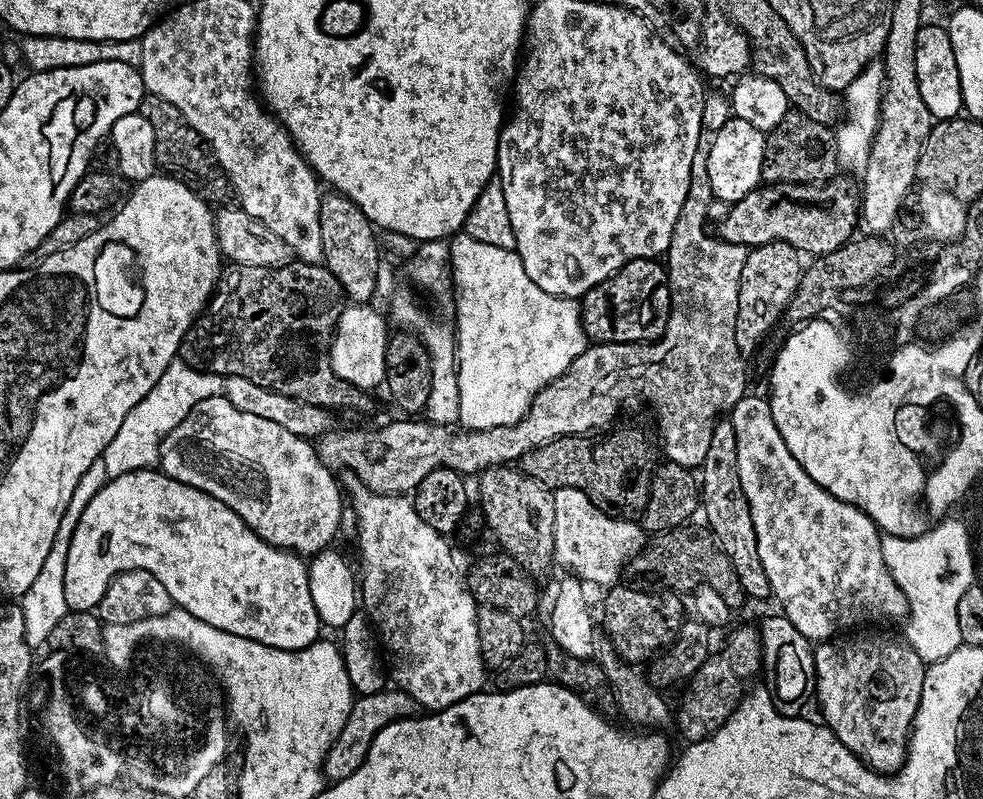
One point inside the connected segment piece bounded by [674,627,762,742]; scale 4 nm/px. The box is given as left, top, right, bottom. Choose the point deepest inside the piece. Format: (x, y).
(715, 690)

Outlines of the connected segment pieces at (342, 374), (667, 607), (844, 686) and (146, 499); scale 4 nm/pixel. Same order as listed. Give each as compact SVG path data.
M371 303L352 304L345 307L342 318L338 318L336 333L332 336L330 366L334 366L334 374L355 388L373 390L384 384L386 374L386 346L390 335L389 321Z
M613 586L603 593L604 628L608 631L607 643L626 663L640 666L645 662L651 661L657 653L675 643L680 634L680 627L683 626L686 619L686 613L684 613L684 608L686 612L686 604L685 601L683 604L683 602L680 601L683 599L671 590L643 592L640 588L624 587L625 586Z
M868 632L865 636L844 634L815 645L816 692L815 699L824 711L823 723L853 754L881 774L899 772L908 757L908 737L922 698L924 681L923 660L908 645L907 639L891 636L888 632Z
M155 467L139 468L113 476L94 494L82 510L73 536L65 568L65 606L69 612L90 612L118 574L146 570L166 586L173 605L185 608L194 618L202 618L218 630L262 642L287 652L297 652L322 636L318 612L310 598L308 564L297 553L267 544L230 506L194 486L186 486Z

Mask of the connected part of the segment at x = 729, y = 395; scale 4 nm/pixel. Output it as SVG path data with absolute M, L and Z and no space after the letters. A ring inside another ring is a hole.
M695 191L686 194L686 202L682 202L682 214L678 214L678 222L674 222L674 234L670 238L670 246L666 253L666 271L668 273L668 289L670 290L670 318L666 322L666 330L661 334L658 340L651 342L641 342L638 344L598 344L593 343L584 349L582 354L578 354L578 358L574 358L574 362L570 362L570 366L556 380L552 380L545 386L539 394L534 397L531 404L528 405L528 413L511 426L502 426L501 428L488 428L485 432L474 432L471 430L459 430L453 436L448 436L449 429L443 424L434 424L424 418L400 418L404 420L396 420L393 424L384 424L381 428L354 428L350 432L339 432L333 430L326 435L319 437L318 451L320 460L327 468L339 470L340 467L349 468L355 479L364 483L366 488L372 492L384 492L387 496L397 494L415 493L416 487L422 482L422 478L426 478L426 474L430 474L430 470L435 468L452 468L458 473L479 474L486 468L495 468L497 466L508 466L513 462L519 461L531 448L536 448L540 444L545 444L551 440L557 440L563 436L582 436L585 434L595 433L597 430L604 430L609 427L608 424L616 416L620 404L624 404L627 400L644 399L650 407L656 411L656 424L660 427L660 440L664 443L664 452L671 463L682 466L689 470L699 469L704 463L708 447L710 446L710 434L714 434L714 426L716 421L721 419L725 414L731 413L732 407L749 391L748 376L744 373L745 357L740 355L740 347L736 341L736 319L738 318L738 286L742 282L742 266L746 266L746 258L749 249L743 244L731 244L720 239L719 236L708 232L704 229L702 221L696 217L696 195Z

